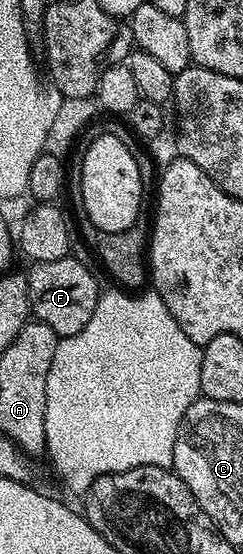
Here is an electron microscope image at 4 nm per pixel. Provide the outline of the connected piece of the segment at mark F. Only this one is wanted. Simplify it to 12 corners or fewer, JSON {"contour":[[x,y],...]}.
{"contour":[[69,255],[25,273],[33,319],[59,338],[88,326],[97,278]]}

